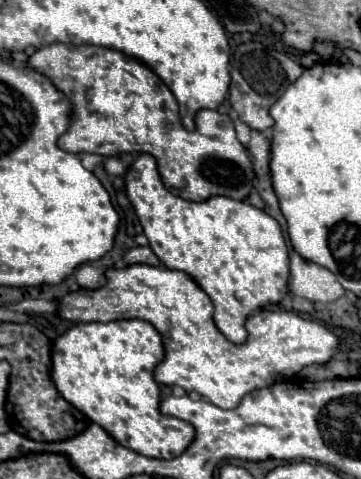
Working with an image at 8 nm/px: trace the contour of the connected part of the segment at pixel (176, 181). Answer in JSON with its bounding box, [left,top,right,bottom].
[28,44,254,202]

